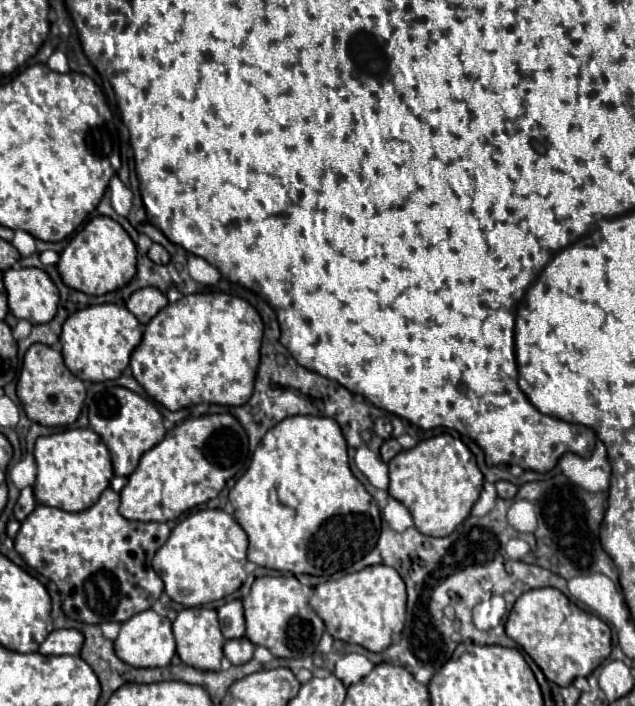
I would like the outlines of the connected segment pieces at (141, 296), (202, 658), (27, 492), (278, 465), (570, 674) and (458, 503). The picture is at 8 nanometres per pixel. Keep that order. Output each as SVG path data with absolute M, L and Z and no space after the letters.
M158 288L136 290L130 296L130 300L126 302L128 310L140 320L140 324L148 324L166 304L168 304L168 300Z
M184 608L174 624L176 652L180 660L196 670L220 670L224 636L218 626L216 610Z
M24 488L24 490L20 492L20 498L18 498L16 506L14 506L14 516L16 516L16 520L22 522L34 508L36 508L36 498L34 498L34 494L32 494L32 488Z
M292 416L268 430L248 470L230 490L230 504L248 536L248 560L280 572L332 576L362 560L380 536L378 506L350 470L348 446L338 422L326 416Z
M536 588L524 592L507 618L506 634L518 642L540 666L544 676L558 686L568 686L574 678L588 676L610 656L612 650L610 626L598 616L574 606L556 588Z
M440 434L410 450L402 450L396 458L392 458L388 468L388 494L402 502L410 512L414 506L414 526L428 536L452 534L452 530L456 530L456 526L470 516L484 484L484 476L476 466L474 454L462 444L462 440L456 440L450 434Z

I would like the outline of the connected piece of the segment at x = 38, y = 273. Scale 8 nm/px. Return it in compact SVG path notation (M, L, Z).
M8 268L4 272L4 286L8 292L8 308L16 318L28 320L30 324L46 324L56 316L58 288L44 270L38 268Z

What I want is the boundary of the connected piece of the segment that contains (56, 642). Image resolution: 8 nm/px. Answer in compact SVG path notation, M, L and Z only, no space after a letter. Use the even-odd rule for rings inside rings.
M52 630L48 638L40 644L40 654L44 656L62 656L78 654L82 648L84 636L78 630Z

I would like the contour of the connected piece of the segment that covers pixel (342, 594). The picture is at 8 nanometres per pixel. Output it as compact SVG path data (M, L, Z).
M368 566L340 580L316 586L310 606L324 620L326 632L332 638L360 644L370 652L384 652L404 628L406 586L400 574L390 566Z

